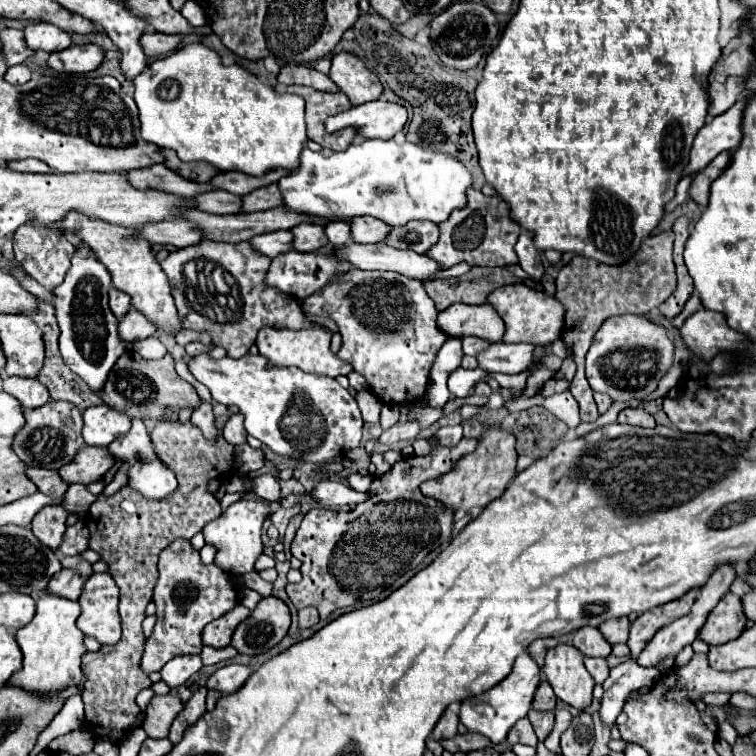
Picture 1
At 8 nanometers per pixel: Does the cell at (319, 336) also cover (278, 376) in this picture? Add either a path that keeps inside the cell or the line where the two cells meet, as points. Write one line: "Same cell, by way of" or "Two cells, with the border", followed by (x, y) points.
Two cells, with the border (259, 354), (267, 357), (269, 363), (277, 367), (293, 366), (298, 367), (301, 371), (336, 378)

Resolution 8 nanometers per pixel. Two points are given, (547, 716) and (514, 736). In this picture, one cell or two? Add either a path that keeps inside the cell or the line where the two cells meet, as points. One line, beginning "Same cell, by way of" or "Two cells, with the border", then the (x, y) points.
Two cells, with the border (527, 716), (529, 718), (529, 721), (531, 722), (531, 725), (533, 726), (533, 729), (535, 730), (535, 733), (537, 734), (538, 742)

